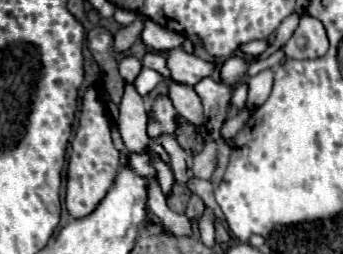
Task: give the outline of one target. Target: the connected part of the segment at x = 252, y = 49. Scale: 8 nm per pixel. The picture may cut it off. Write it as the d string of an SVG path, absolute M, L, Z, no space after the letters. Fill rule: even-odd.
M250 41L250 43L246 43L244 47L242 47L242 51L244 53L248 53L248 55L260 55L260 53L264 53L268 49L268 41Z

